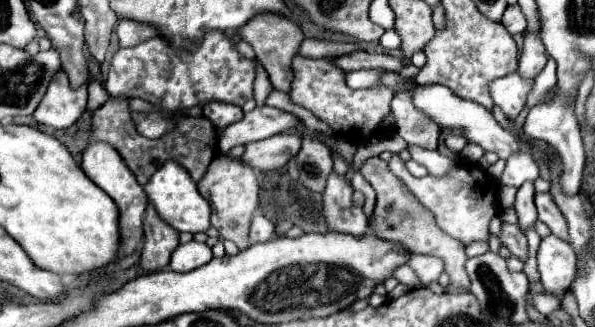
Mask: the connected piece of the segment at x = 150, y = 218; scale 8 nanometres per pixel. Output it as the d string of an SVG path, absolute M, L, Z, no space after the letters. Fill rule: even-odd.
M151 204L147 206L145 214L145 244L141 250L141 268L145 272L159 272L167 268L173 250L179 246L179 234L173 228L167 228L163 220L159 220L159 214Z

